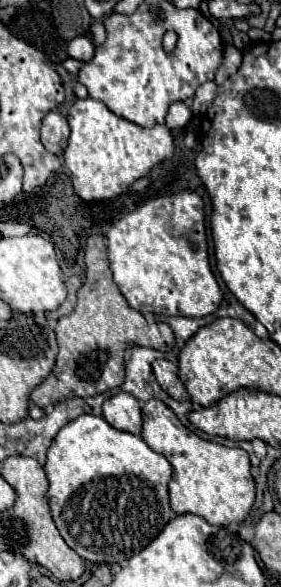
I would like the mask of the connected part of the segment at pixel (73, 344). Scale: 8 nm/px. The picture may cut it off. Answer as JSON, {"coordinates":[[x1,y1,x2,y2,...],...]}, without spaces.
{"coordinates":[[91,235,85,243,85,283,77,291,73,313,57,321,55,335,59,345,55,367,51,375,31,391,31,401,41,409,69,397,91,397,119,387,125,379,125,347,143,345,166,353,175,345,175,336,169,325,147,323,139,311,127,305,109,271,107,249,101,235]]}

